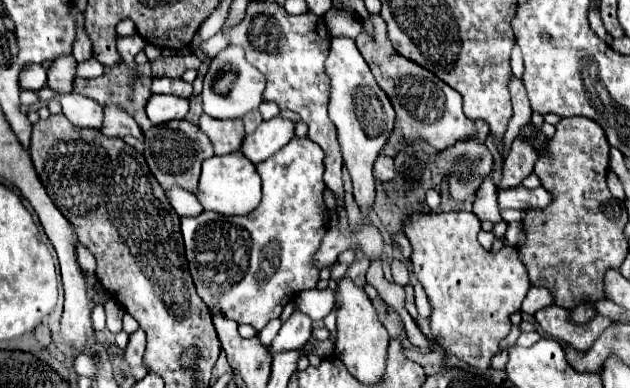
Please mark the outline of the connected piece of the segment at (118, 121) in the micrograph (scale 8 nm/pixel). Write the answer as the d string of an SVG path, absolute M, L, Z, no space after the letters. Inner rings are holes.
M104 106L104 122L100 131L108 137L131 135L142 140L142 130L135 119L116 106Z

